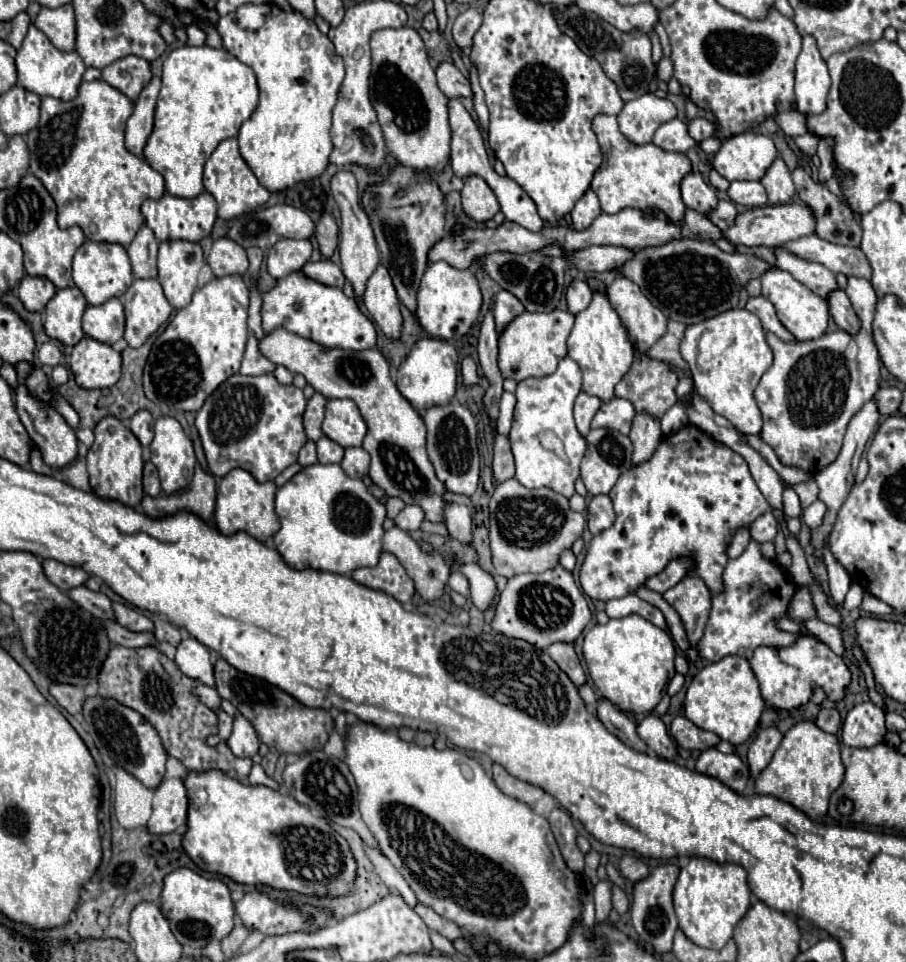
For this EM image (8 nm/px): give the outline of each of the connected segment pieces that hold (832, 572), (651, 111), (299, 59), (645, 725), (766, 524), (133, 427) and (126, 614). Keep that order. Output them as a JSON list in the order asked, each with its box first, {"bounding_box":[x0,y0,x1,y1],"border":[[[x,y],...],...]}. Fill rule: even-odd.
[{"bounding_box":[824,547,852,607],"border":[[[828,547],[824,549],[824,563],[826,563],[828,575],[830,575],[830,595],[832,595],[834,603],[842,607],[844,597],[846,597],[846,591],[848,591],[852,579],[850,579],[850,575],[844,571],[844,567],[840,567],[840,563],[836,563],[836,559],[834,559],[834,555],[830,553]]]},{"bounding_box":[618,93,676,145],"border":[[[646,93],[634,101],[628,101],[618,113],[618,127],[626,139],[636,145],[652,141],[654,131],[676,117],[676,107],[668,99],[660,99],[654,93]]]},{"bounding_box":[216,1,344,191],"border":[[[272,1],[262,5],[242,5],[236,11],[220,17],[216,23],[216,31],[222,37],[222,43],[228,53],[232,53],[242,63],[250,65],[258,79],[260,103],[254,113],[242,123],[238,133],[240,155],[252,169],[252,173],[260,179],[268,191],[282,191],[290,185],[296,185],[304,179],[314,179],[328,165],[328,157],[332,153],[330,141],[330,117],[332,107],[336,105],[336,95],[340,83],[344,79],[344,63],[334,53],[332,41],[318,31],[314,21],[304,19],[298,11],[282,11]]]},{"bounding_box":[638,715,676,759],"border":[[[646,715],[638,725],[638,735],[656,755],[660,755],[664,759],[674,759],[676,757],[674,743],[668,737],[668,731],[666,731],[660,717]]]},{"bounding_box":[750,511,778,543],"border":[[[772,511],[764,513],[760,519],[756,519],[750,527],[750,537],[758,543],[766,543],[766,541],[774,541],[776,539],[776,531],[778,531],[778,521],[774,519]]]},{"bounding_box":[130,409,154,447],"border":[[[140,409],[132,415],[130,419],[130,431],[138,437],[138,441],[148,447],[150,441],[152,441],[152,435],[154,435],[154,417],[150,411],[146,409]]]},{"bounding_box":[112,603,154,631],"border":[[[112,603],[112,609],[114,609],[116,621],[120,617],[122,627],[126,627],[130,631],[154,631],[152,621],[146,615],[142,615],[140,611],[134,611],[132,607],[122,605],[122,603]]]}]

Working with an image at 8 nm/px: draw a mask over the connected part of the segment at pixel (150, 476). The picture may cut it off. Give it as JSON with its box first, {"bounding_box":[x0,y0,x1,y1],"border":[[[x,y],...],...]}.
{"bounding_box":[144,461,162,497],"border":[[[146,461],[144,463],[144,493],[150,497],[156,497],[160,495],[160,491],[162,489],[160,489],[160,479],[156,475],[156,467],[150,461]]]}

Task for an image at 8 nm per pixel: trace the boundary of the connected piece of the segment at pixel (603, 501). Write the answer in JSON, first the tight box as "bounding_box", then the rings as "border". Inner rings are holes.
{"bounding_box":[588,495,616,535],"border":[[[608,495],[592,497],[588,505],[588,529],[592,531],[592,535],[598,535],[608,527],[612,527],[614,519],[616,519],[616,513],[612,509],[610,497]]]}

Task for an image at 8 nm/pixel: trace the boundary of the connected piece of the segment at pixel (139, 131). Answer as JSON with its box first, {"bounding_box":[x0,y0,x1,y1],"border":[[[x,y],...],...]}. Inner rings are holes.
{"bounding_box":[126,77,160,157],"border":[[[152,77],[138,95],[138,99],[134,101],[134,111],[126,121],[126,147],[138,157],[142,157],[142,149],[152,133],[158,91],[160,91],[160,79]]]}

